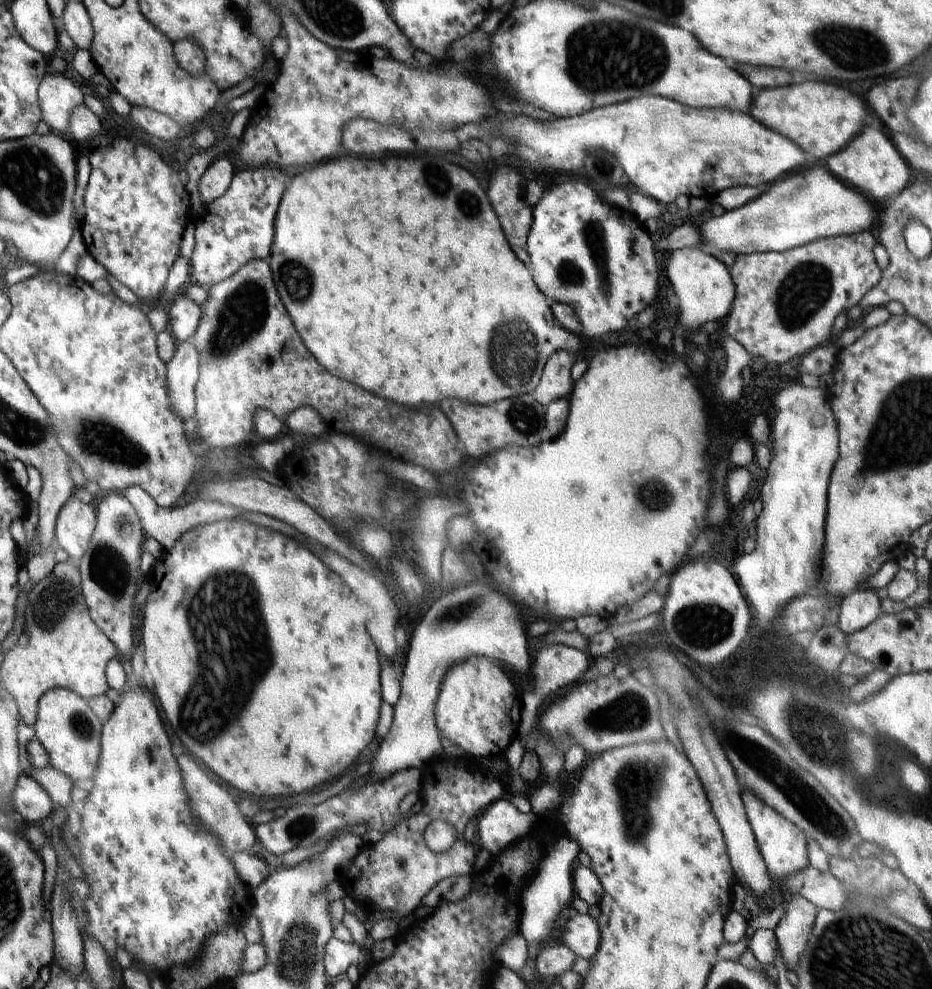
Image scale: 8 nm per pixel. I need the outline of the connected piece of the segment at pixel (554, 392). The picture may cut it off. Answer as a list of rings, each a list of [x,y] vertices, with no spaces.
[[[566,351],[555,352],[545,364],[534,398],[546,408],[551,402],[566,399],[572,392],[574,380],[571,368],[575,360]]]

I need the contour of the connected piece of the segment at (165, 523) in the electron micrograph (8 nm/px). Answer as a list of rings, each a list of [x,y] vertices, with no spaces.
[[[132,485],[120,493],[130,501],[134,510],[138,513],[139,521],[141,522],[144,534],[146,537],[155,538],[164,550],[170,550],[175,542],[186,532],[197,526],[204,526],[210,523],[215,523],[224,519],[232,519],[241,517],[244,513],[240,509],[235,509],[233,506],[225,505],[214,501],[202,501],[197,499],[184,507],[162,508],[158,506],[154,499],[138,485]]]

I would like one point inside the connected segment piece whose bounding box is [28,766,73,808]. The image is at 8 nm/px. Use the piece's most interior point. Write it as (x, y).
(58, 786)

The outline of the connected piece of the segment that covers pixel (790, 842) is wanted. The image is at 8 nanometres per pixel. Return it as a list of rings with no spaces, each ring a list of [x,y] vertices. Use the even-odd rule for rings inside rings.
[[[748,789],[741,791],[741,799],[755,836],[755,842],[766,863],[769,874],[774,880],[779,881],[783,885],[785,878],[789,877],[789,874],[798,873],[809,865],[807,834],[804,834],[793,822],[778,814],[777,810],[768,806],[752,791]]]

